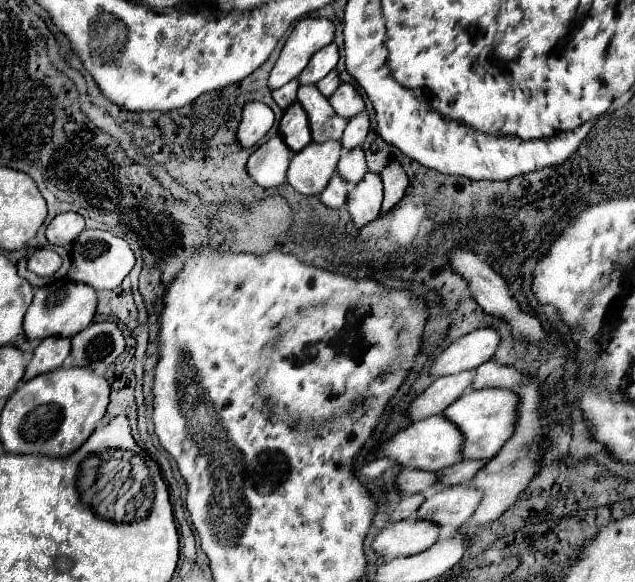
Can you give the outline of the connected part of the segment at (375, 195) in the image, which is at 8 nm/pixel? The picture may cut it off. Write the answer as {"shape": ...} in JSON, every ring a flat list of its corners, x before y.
{"shape":[[366,173,366,177,348,193,346,209,354,221,354,227,364,227,380,215,382,181,380,175]]}

